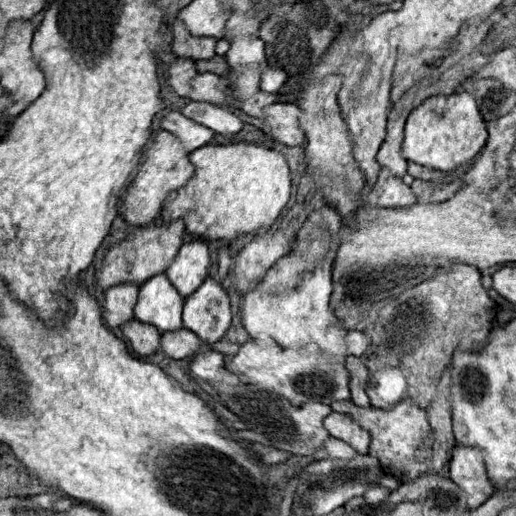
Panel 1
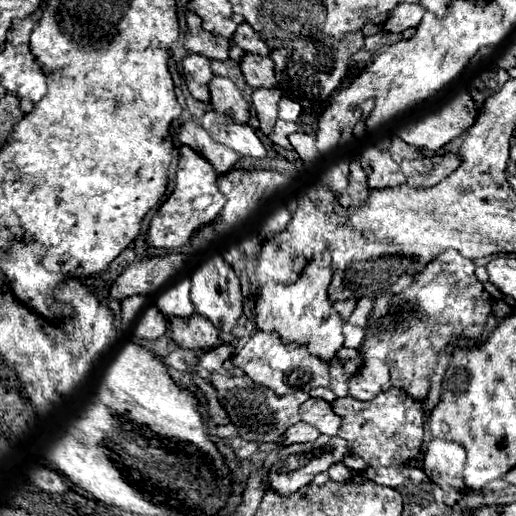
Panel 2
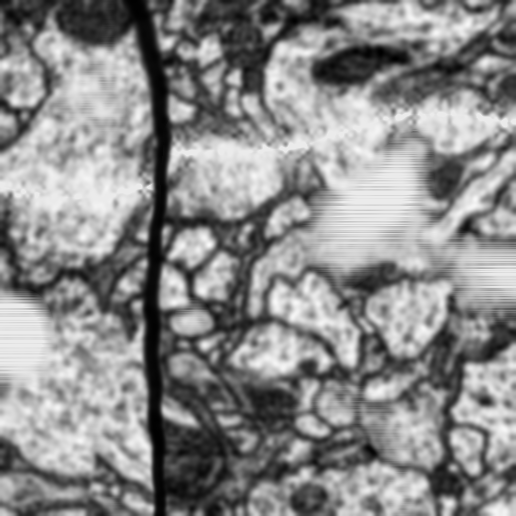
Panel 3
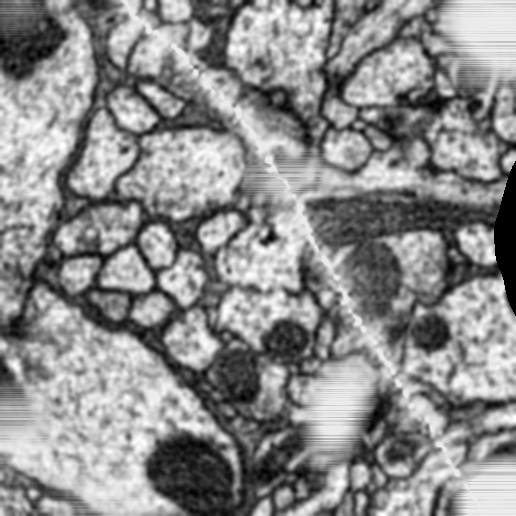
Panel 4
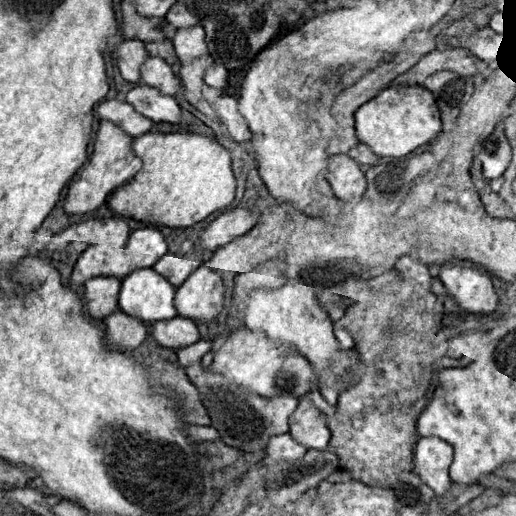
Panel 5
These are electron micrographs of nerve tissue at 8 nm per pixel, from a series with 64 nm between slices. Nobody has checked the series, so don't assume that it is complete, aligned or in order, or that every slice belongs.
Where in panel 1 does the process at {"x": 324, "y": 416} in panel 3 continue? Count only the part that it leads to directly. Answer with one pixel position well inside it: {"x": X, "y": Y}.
{"x": 340, "y": 426}

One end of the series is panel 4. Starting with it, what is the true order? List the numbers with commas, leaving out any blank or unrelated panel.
4, 1, 2, 5, 3

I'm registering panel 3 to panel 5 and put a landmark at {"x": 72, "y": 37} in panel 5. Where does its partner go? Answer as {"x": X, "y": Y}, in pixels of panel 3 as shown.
{"x": 132, "y": 69}

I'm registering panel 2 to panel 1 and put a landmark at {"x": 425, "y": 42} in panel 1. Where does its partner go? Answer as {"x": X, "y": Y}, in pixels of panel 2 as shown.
{"x": 441, "y": 65}

